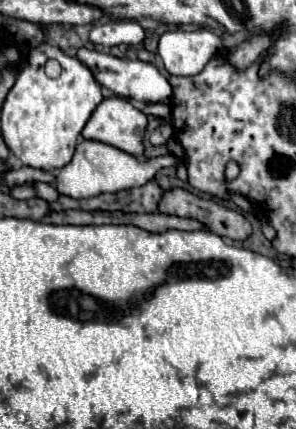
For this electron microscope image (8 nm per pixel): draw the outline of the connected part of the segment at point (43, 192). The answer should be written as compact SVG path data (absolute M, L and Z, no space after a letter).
M34 182L32 186L34 186L34 190L36 190L36 196L42 198L42 200L46 200L46 202L54 202L54 200L58 198L58 192L56 192L56 188L54 188L52 184Z

